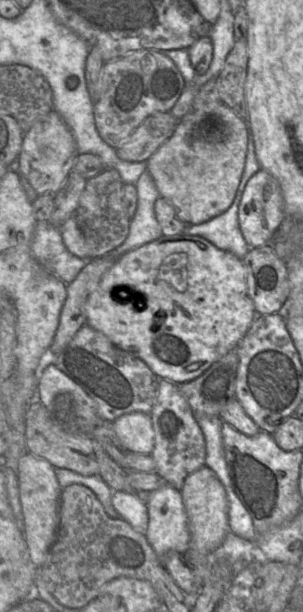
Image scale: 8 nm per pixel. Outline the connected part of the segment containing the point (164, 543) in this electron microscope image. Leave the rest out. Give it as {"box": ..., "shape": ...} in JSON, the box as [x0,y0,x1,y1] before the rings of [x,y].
{"box":[138,483,190,560],"shape":[[[165,483],[147,495],[138,496],[147,504],[149,522],[144,535],[157,557],[161,560],[170,551],[187,552],[190,548],[190,531],[180,491]]]}

